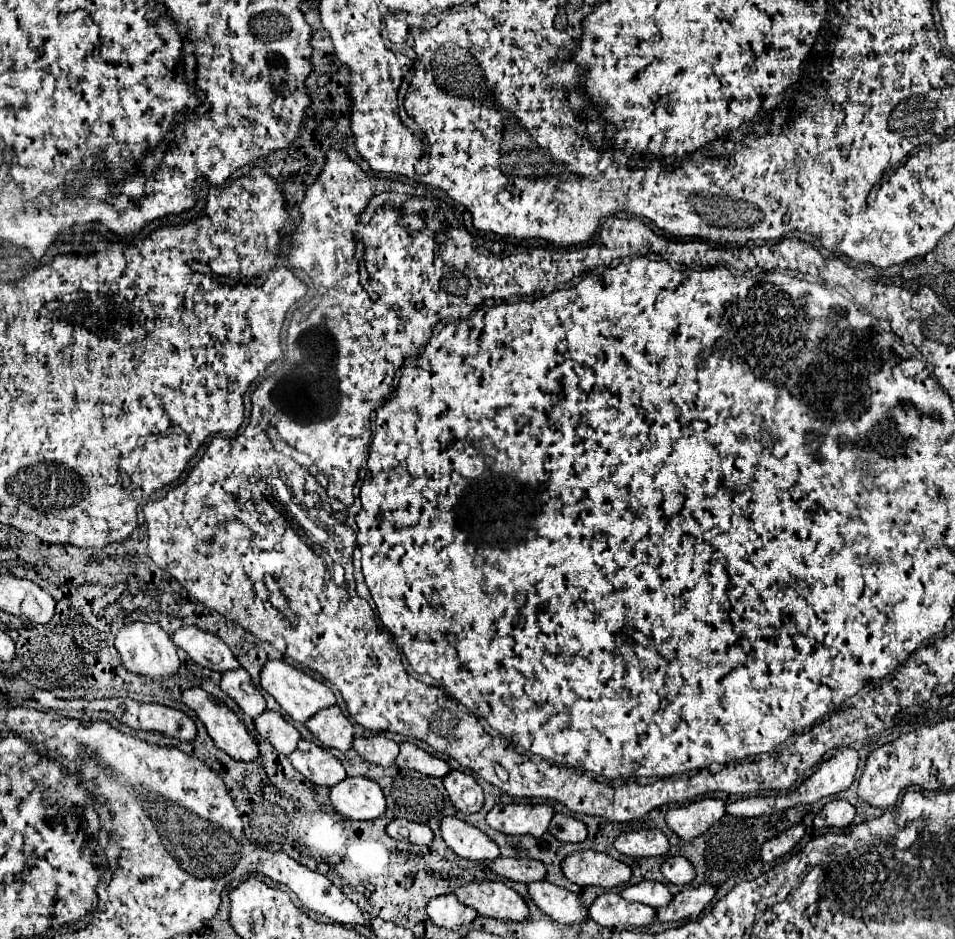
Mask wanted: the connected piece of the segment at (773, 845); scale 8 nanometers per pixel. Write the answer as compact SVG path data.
M795 825L791 829L787 829L785 833L777 835L775 839L767 841L763 847L761 847L761 859L765 863L773 863L775 859L787 855L797 843L799 839L805 835L805 825Z

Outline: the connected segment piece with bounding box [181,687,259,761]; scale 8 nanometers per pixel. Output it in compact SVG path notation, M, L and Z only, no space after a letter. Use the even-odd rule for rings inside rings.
M199 687L185 689L181 693L181 701L197 713L197 717L205 723L209 737L215 741L219 749L223 749L229 757L237 761L255 761L259 751L255 739L247 733L243 721L231 711L227 705L211 697Z

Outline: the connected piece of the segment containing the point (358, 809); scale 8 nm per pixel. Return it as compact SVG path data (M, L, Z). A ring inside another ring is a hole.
M345 777L329 791L331 805L347 819L367 821L385 813L381 787L367 777Z

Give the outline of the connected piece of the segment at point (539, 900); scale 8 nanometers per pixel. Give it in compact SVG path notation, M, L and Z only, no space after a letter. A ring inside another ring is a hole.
M533 881L527 885L533 903L551 919L559 923L577 923L587 917L587 909L579 897L549 881Z

